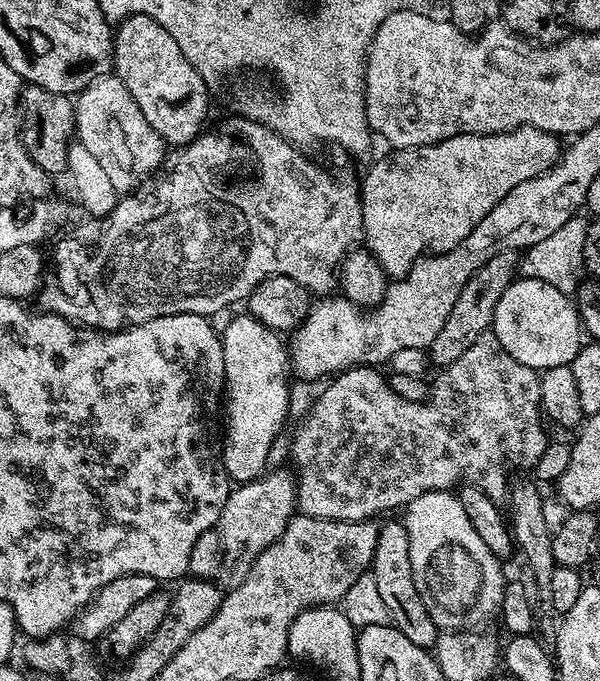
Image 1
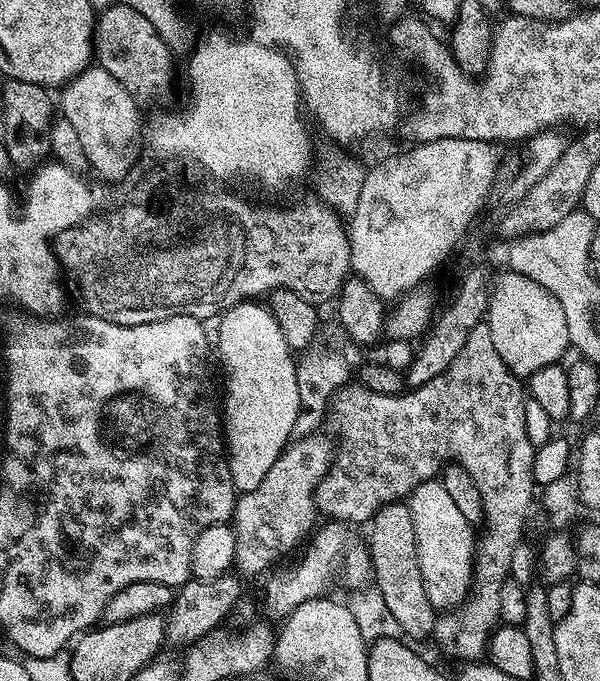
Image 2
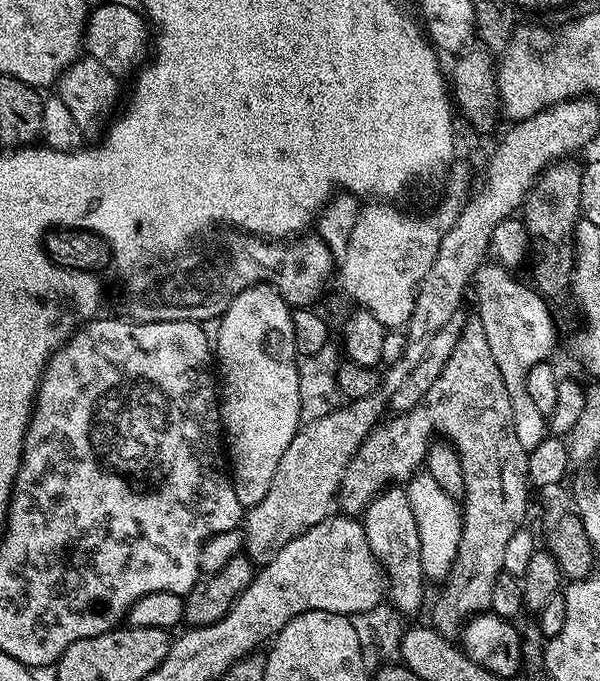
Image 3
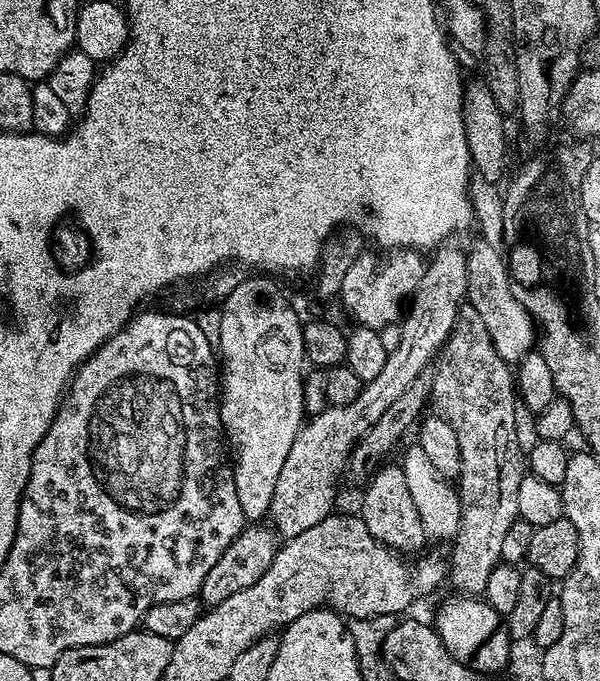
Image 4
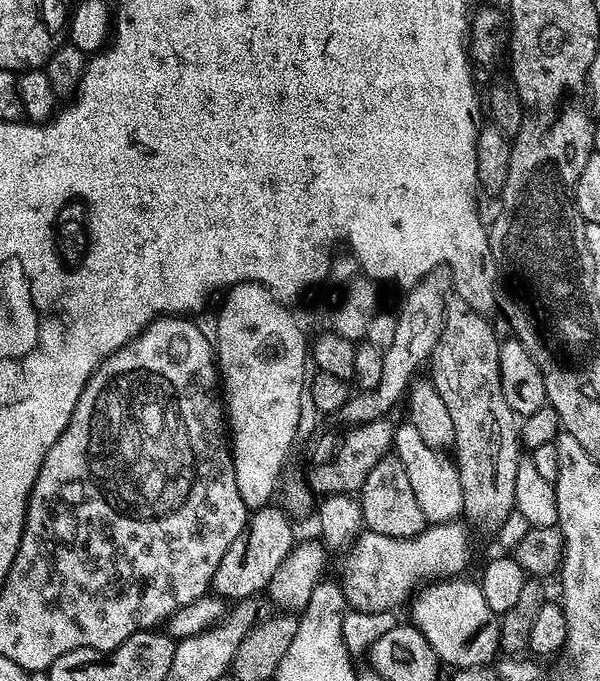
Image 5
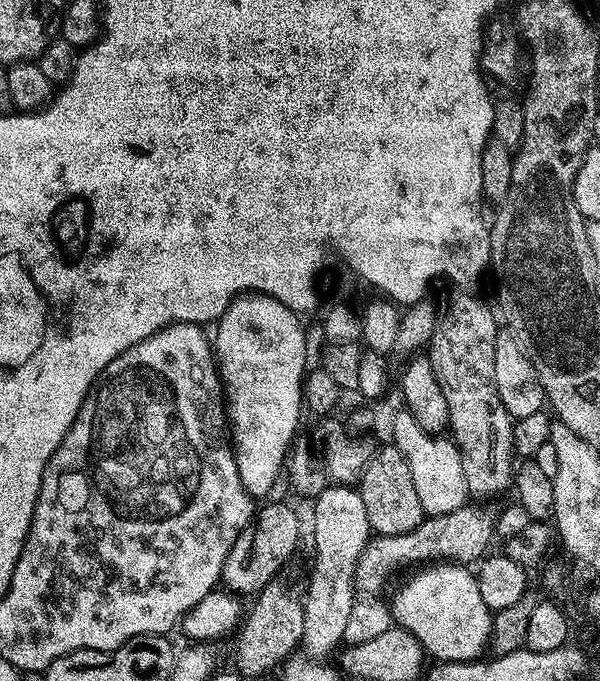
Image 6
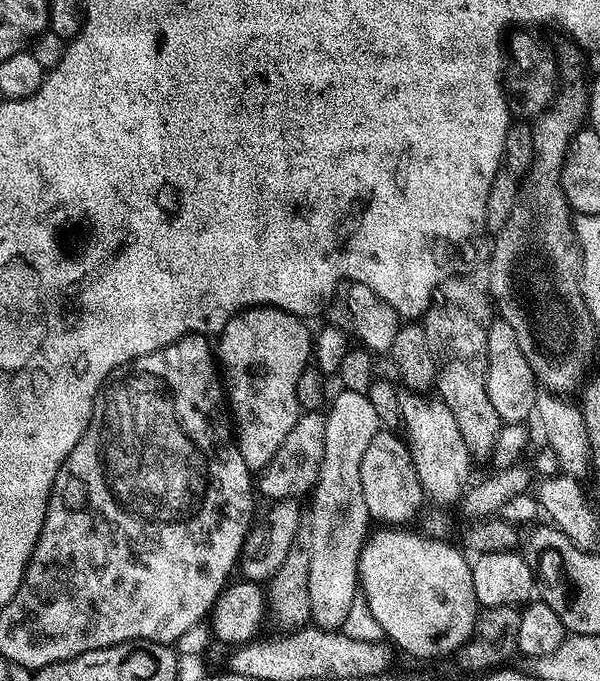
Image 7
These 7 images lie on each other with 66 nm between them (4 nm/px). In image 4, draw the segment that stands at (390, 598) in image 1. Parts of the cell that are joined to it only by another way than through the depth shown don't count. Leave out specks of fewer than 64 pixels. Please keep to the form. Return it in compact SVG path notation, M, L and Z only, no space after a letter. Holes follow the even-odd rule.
M396 463L379 468L371 473L372 481L364 488L364 497L360 500L358 514L366 522L366 530L370 530L370 534L374 534L374 538L378 538L386 547L401 554L419 553L425 547L423 544L426 544L426 537L422 518L418 518L414 497L410 495L406 483L403 467Z

